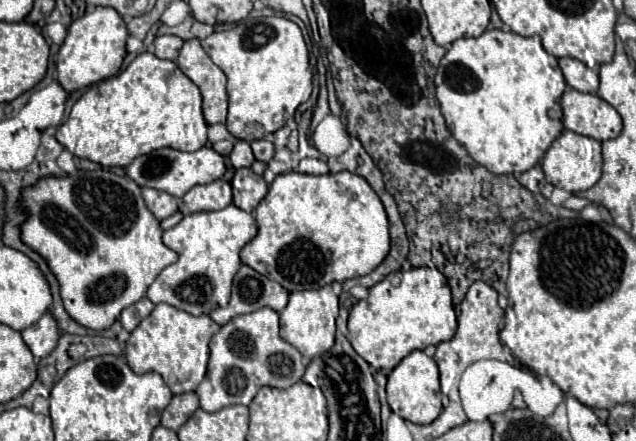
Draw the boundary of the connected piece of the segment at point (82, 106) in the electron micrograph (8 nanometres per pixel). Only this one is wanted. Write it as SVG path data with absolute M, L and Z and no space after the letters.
M142 52L118 76L90 86L80 96L80 100L72 106L68 122L58 128L56 140L78 158L86 158L110 168L124 168L136 156L150 154L152 150L166 146L174 150L198 150L206 144L206 128L208 126L202 116L202 96L198 86L174 62L162 60L152 52Z

